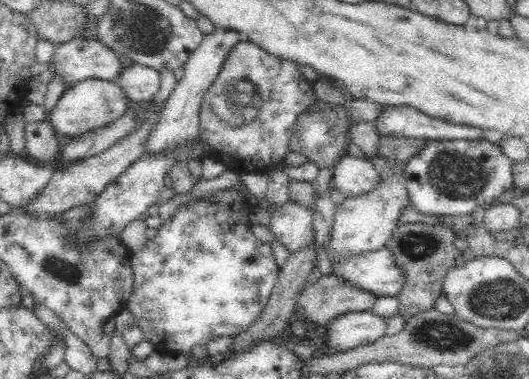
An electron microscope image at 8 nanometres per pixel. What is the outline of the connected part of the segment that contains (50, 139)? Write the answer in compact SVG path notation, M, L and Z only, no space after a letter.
M46 118L25 125L25 153L34 160L37 158L44 163L53 156L57 158L60 148L56 132Z

